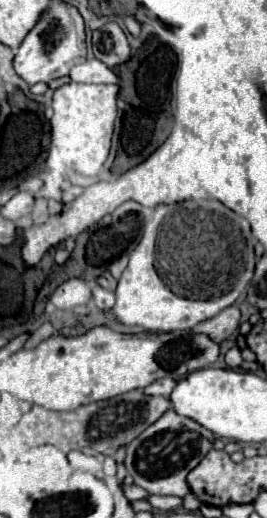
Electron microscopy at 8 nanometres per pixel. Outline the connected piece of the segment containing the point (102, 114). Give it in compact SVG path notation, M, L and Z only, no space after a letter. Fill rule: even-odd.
M92 58L70 70L70 78L74 82L60 86L52 96L54 116L52 124L52 148L58 150L60 158L72 166L76 172L84 176L96 176L102 164L108 158L110 138L116 118L116 96L118 96L118 78L116 74L104 66L104 62ZM76 82L94 82L94 84L76 84Z

